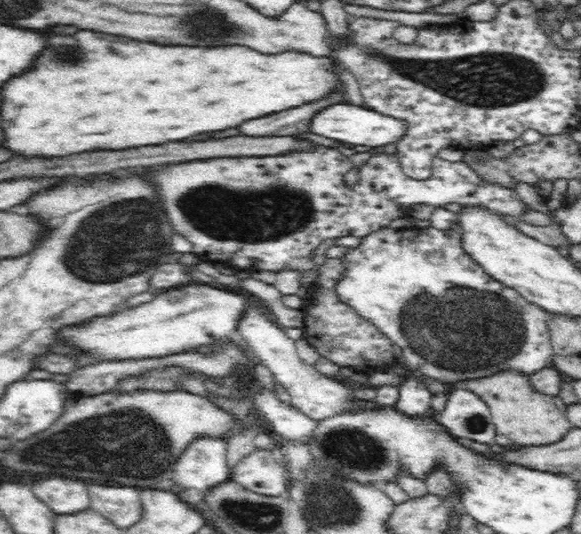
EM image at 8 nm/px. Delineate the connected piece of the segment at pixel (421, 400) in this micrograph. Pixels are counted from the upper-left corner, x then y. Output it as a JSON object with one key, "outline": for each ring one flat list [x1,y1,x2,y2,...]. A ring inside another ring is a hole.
{"outline":[[424,377,421,380,418,378,405,378,403,384,398,386,399,400,394,404,399,412,409,414,411,417,423,417,430,413,432,392,424,383]]}

